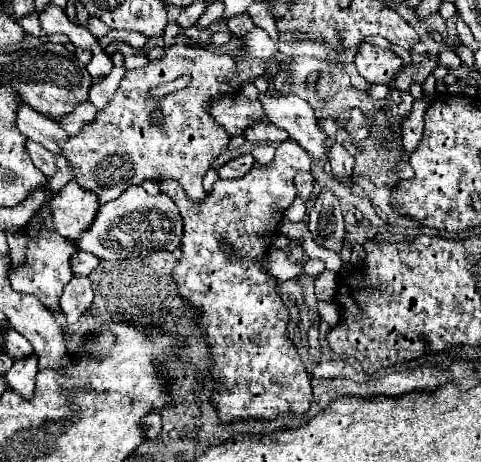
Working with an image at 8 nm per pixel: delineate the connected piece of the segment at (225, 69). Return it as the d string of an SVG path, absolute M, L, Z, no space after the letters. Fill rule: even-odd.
M174 43L170 49L166 49L162 59L148 63L140 69L126 69L126 73L120 81L120 87L114 93L116 97L112 97L112 101L102 111L96 113L94 121L82 125L78 135L70 135L68 139L58 141L58 145L62 149L62 155L70 163L70 169L74 171L74 181L82 189L96 193L100 205L120 197L130 185L142 185L144 181L160 183L164 179L180 181L180 185L184 187L188 197L194 203L202 203L206 197L206 193L202 189L202 177L210 169L212 161L222 151L226 151L226 147L230 143L230 137L226 137L226 131L220 125L216 125L216 121L212 121L212 117L206 111L210 101L218 95L240 91L240 83L244 83L244 81L254 81L256 77L268 75L268 73L276 75L278 71L280 71L280 63L272 57L270 59L256 59L256 57L234 59L224 53L212 53L206 49L190 49L182 43ZM186 73L190 73L190 77L192 77L190 87L174 91L160 99L152 97L152 93L150 93L152 87L170 83ZM154 109L164 111L164 119L160 123L152 123L152 119L150 119L150 111L154 111Z

